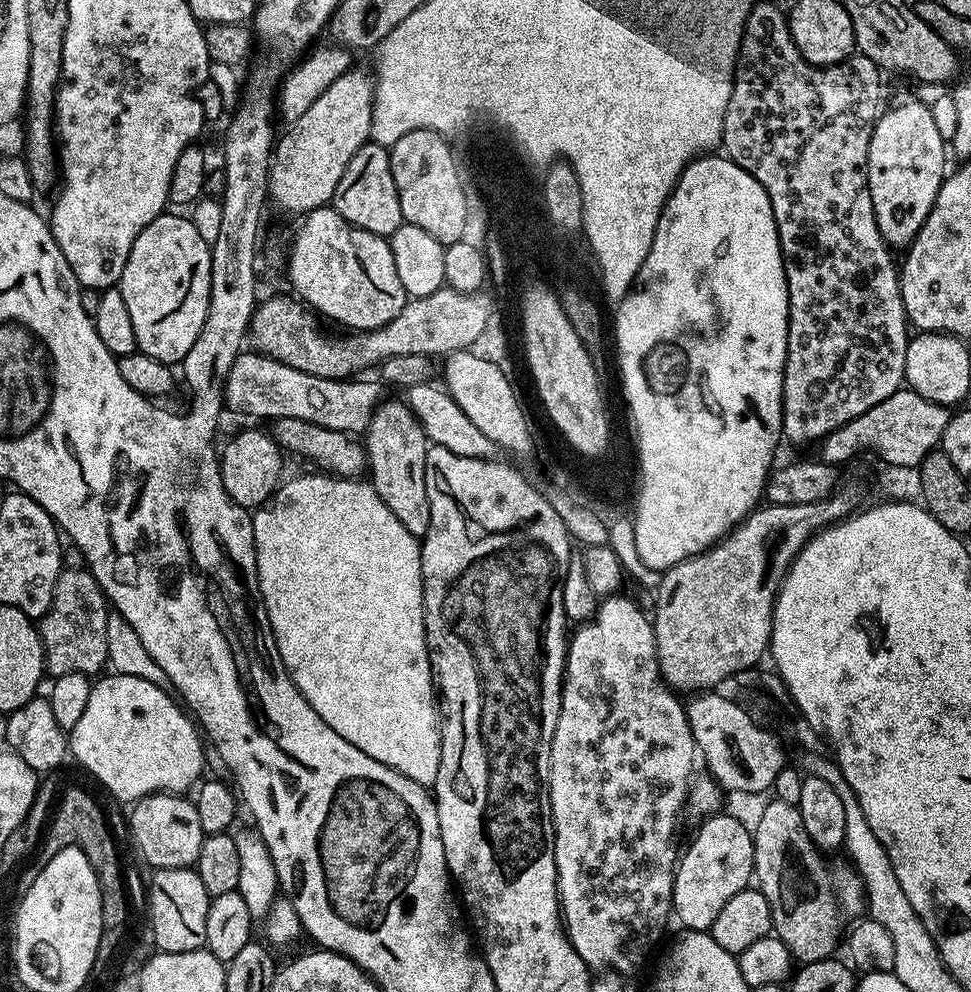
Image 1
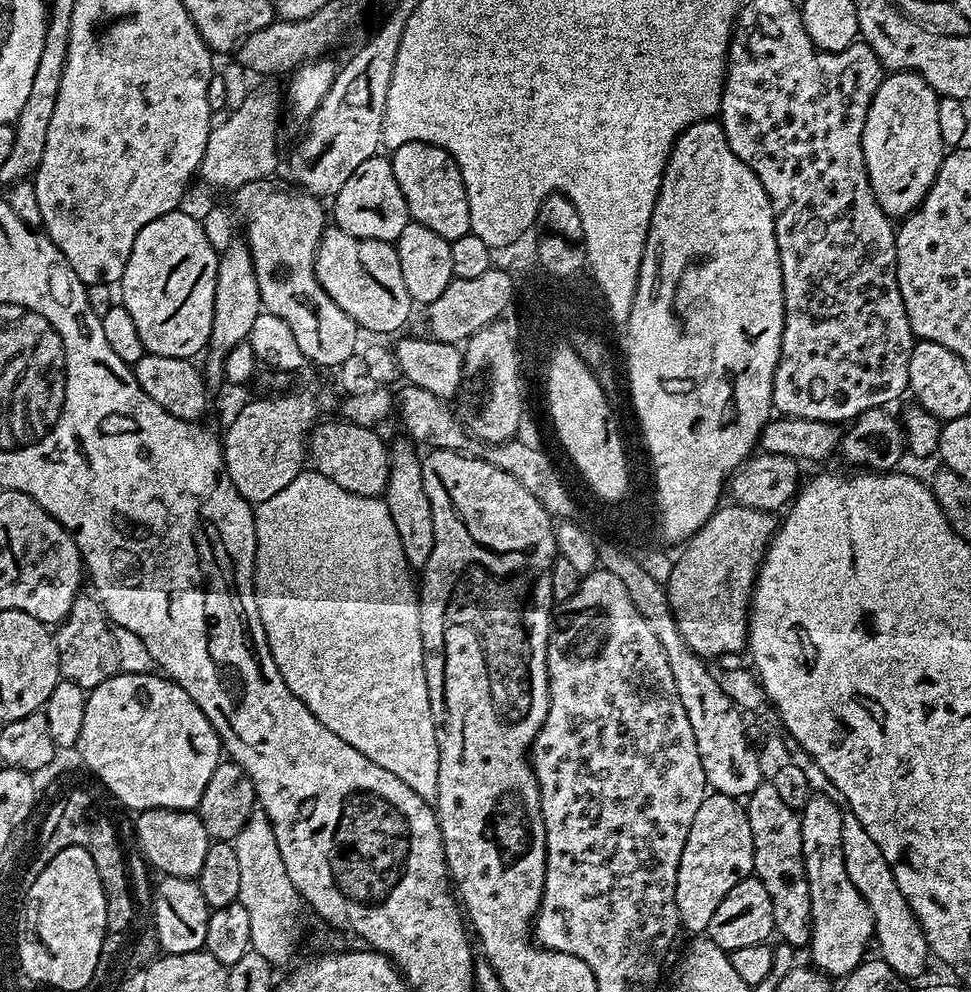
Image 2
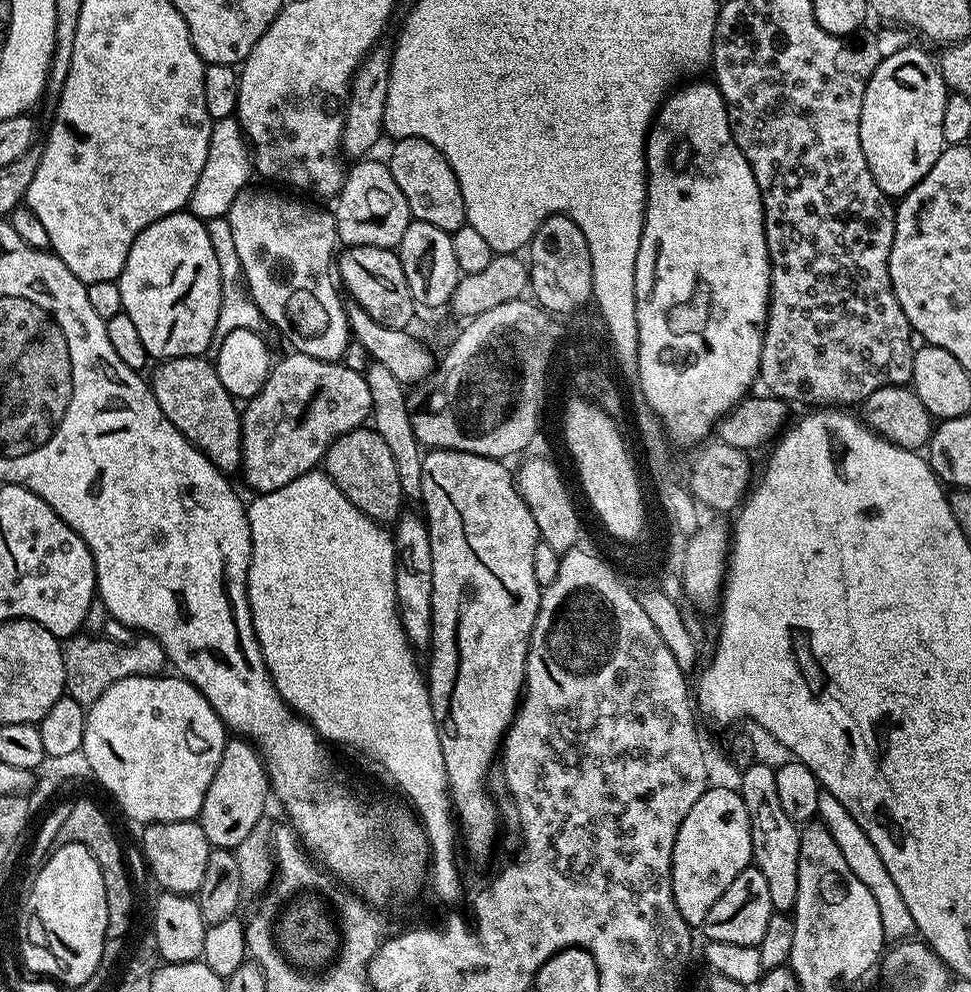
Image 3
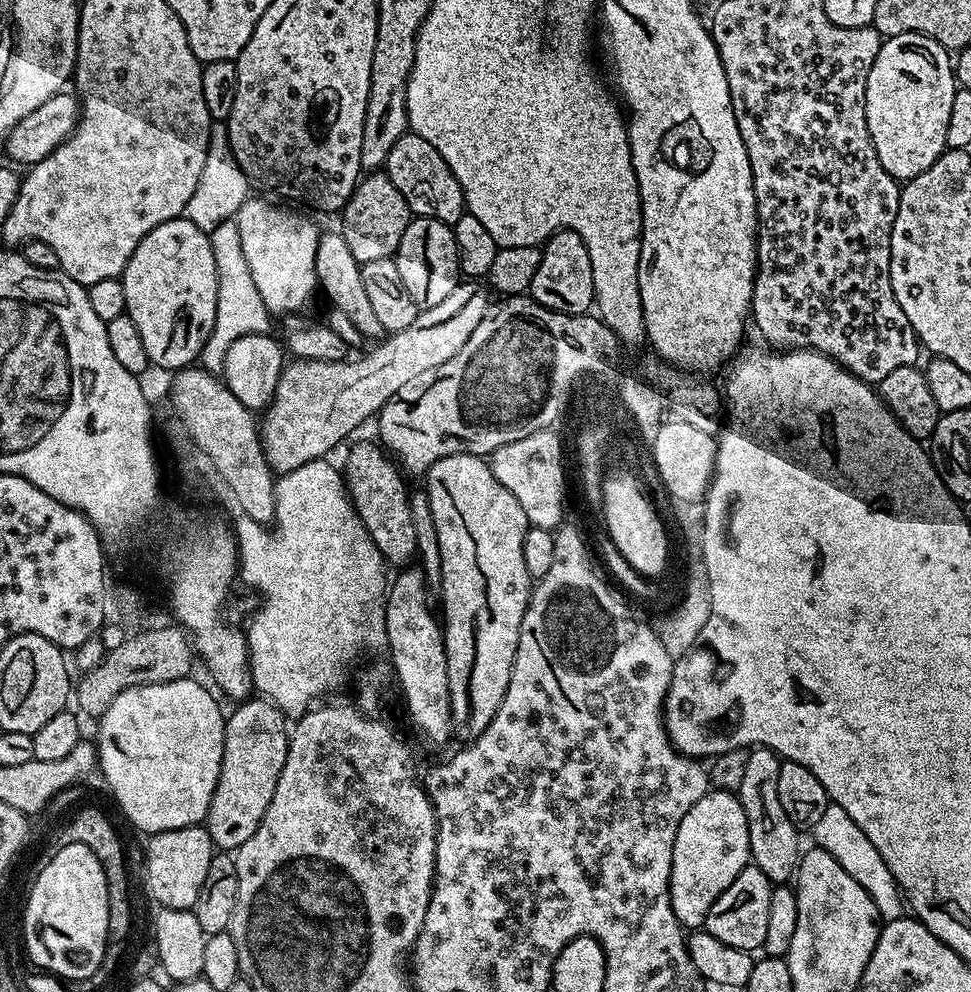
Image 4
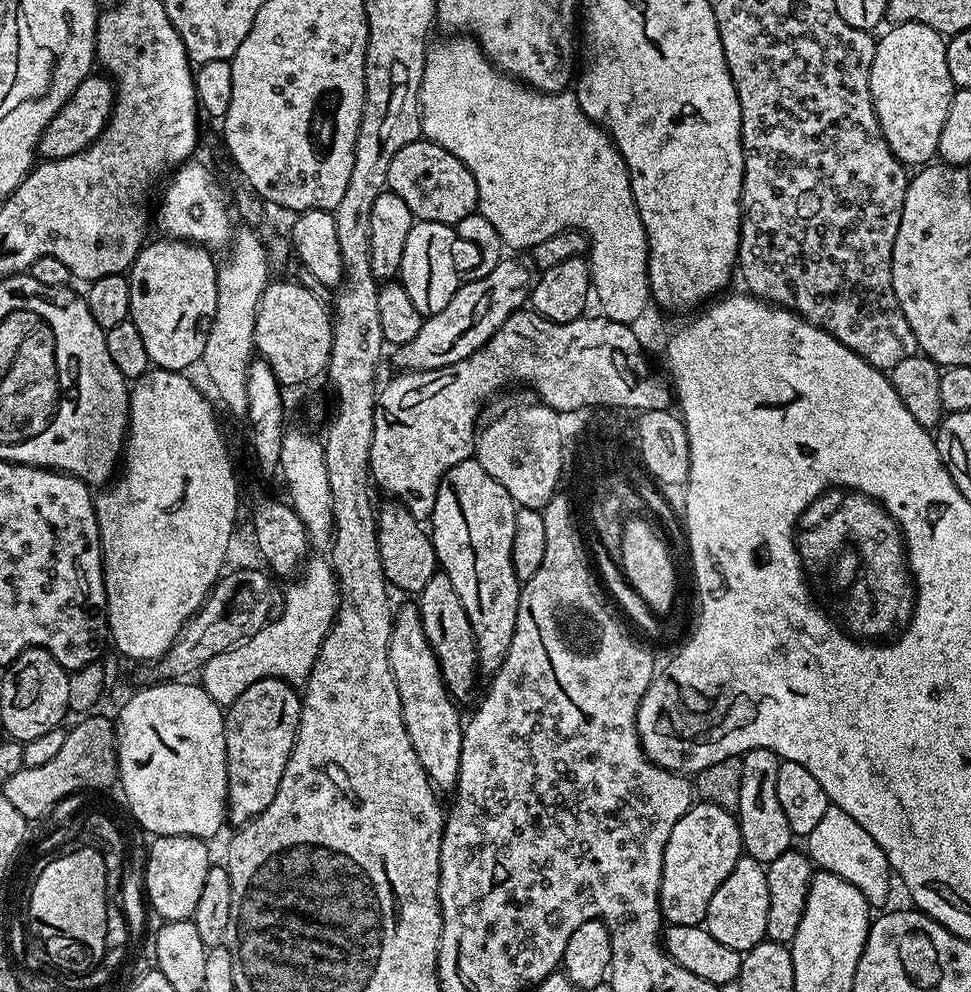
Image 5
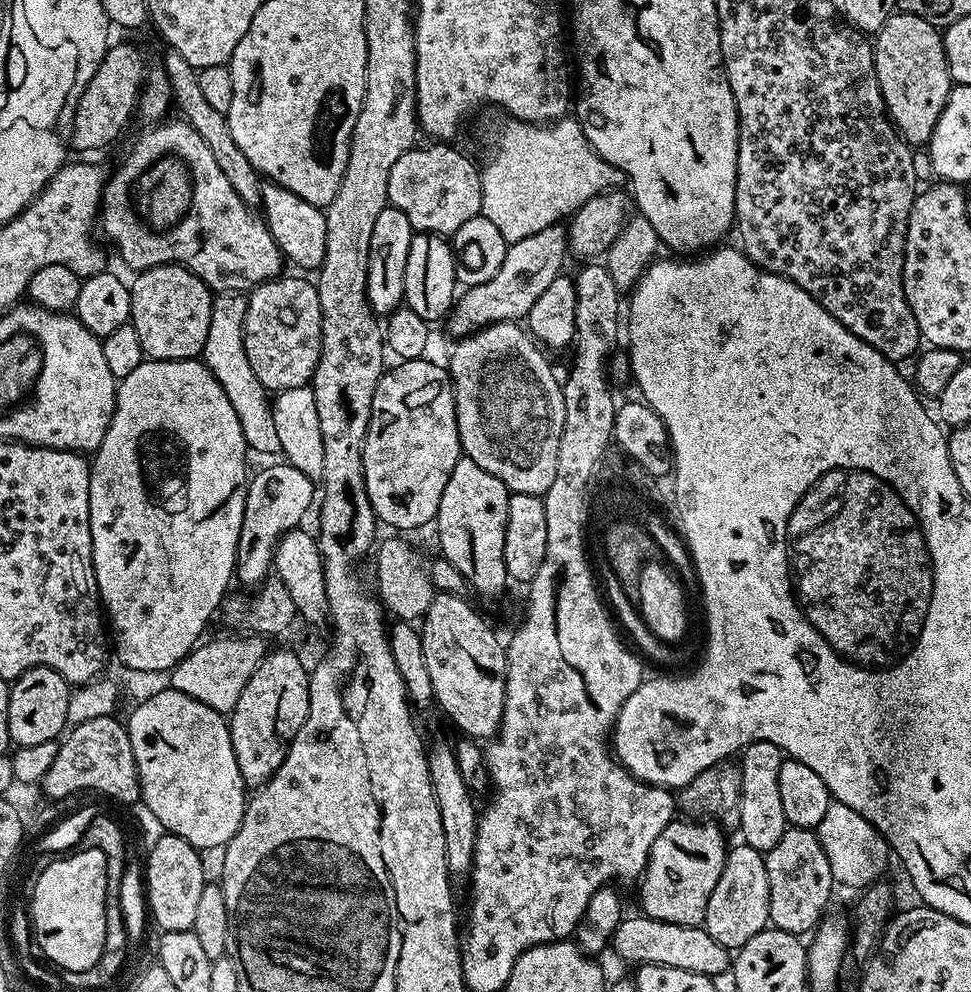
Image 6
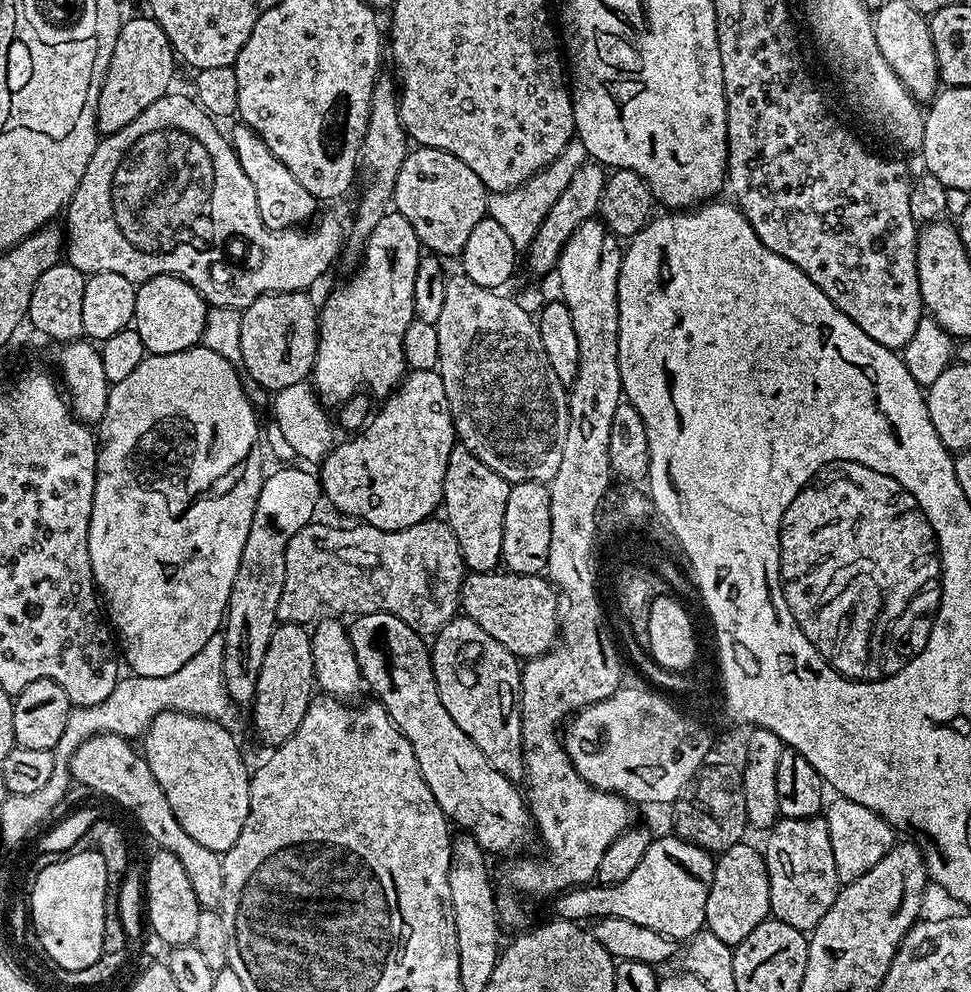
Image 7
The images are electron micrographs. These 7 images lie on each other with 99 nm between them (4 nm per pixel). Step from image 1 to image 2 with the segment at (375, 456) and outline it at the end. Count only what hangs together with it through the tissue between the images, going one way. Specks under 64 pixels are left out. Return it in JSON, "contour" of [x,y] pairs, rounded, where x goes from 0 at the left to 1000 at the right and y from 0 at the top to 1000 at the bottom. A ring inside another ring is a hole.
{"contour":[[[415,443],[403,445],[400,489],[396,490],[393,503],[402,514],[402,522],[406,522],[410,546],[414,546],[414,558],[418,558],[421,573],[433,575],[447,554],[447,518],[443,514],[443,502],[439,502],[439,490],[435,486],[434,457],[427,456],[429,453],[423,443]]]}

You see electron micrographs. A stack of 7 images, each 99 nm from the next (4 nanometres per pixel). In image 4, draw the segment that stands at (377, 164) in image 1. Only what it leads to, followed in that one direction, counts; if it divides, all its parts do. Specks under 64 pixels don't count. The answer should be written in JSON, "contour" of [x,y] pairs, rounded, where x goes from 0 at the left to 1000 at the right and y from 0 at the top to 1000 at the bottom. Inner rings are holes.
{"contour":[[[391,171],[376,176],[368,184],[358,206],[352,211],[353,218],[354,243],[356,248],[360,248],[360,256],[365,256],[365,260],[372,267],[407,259],[410,244],[414,244],[414,236],[422,221],[418,200],[410,196],[410,188],[406,188],[406,183],[402,183],[402,179]]]}

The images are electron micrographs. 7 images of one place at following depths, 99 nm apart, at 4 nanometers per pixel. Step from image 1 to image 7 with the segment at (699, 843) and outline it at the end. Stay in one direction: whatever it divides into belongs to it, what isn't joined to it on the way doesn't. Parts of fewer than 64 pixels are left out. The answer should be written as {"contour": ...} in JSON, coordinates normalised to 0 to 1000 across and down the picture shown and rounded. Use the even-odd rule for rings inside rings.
{"contour":[[[695,841],[677,842],[665,857],[665,861],[661,861],[661,869],[657,869],[657,873],[653,873],[653,877],[649,877],[649,881],[645,881],[641,889],[629,893],[614,889],[609,893],[594,893],[586,895],[584,899],[574,899],[566,907],[567,922],[590,929],[606,929],[619,923],[646,925],[649,929],[657,929],[657,933],[678,938],[678,942],[686,942],[691,948],[704,950],[726,934],[727,905],[731,902],[731,889],[735,885],[736,876],[737,868],[734,860]]]}

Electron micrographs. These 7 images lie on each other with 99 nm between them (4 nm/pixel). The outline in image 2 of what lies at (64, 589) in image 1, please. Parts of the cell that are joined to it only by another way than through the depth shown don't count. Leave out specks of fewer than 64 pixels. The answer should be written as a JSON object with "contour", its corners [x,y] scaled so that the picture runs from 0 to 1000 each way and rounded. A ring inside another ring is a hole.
{"contour":[[[98,600],[79,601],[76,611],[72,611],[72,619],[56,637],[63,682],[72,688],[80,688],[80,692],[94,696],[120,680],[124,677],[124,664],[122,651],[117,651],[115,634],[116,630]]]}

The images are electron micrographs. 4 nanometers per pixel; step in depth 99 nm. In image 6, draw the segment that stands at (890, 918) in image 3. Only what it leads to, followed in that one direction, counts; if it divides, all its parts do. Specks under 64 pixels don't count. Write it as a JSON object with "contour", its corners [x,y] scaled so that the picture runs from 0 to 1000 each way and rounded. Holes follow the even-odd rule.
{"contour":[[[854,809],[851,822],[842,836],[844,852],[851,857],[851,866],[855,869],[855,881],[862,892],[870,891],[873,895],[889,897],[905,888],[910,874],[917,868],[915,851],[904,837],[888,821],[880,821],[875,813]]]}

